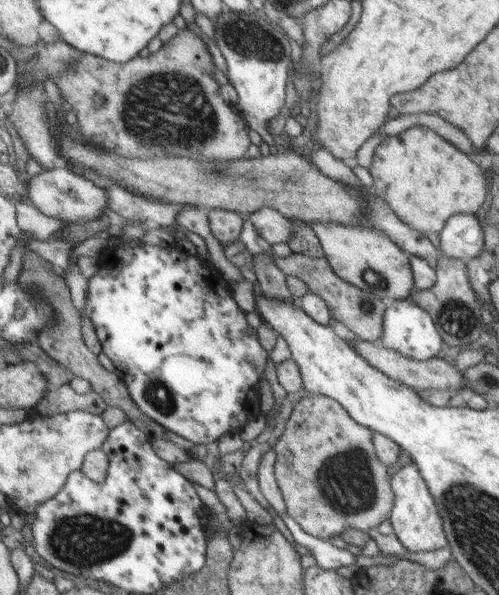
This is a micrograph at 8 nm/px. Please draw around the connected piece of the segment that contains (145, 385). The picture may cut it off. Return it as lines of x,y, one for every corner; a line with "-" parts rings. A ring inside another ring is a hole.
120,242
112,245
110,248
102,249
97,256
99,269
89,277
88,297
83,311
94,325
98,341
102,345
103,352
112,360
115,371
126,385
132,401
138,405
144,415
151,420
160,424
165,430
177,433
192,441
195,444
206,445
207,443
220,443
224,435
228,433
239,432
248,421
256,419
261,415
260,411
260,379
264,377
265,366
268,361
268,351
260,345
258,333
252,328
247,319
246,312
242,311
230,291
229,283
224,279
218,269
206,263
194,255
190,255
185,249
178,249
180,245
177,242
172,243
170,247
148,245
133,242

